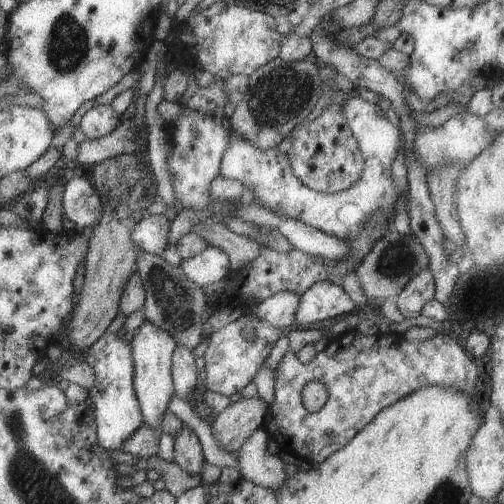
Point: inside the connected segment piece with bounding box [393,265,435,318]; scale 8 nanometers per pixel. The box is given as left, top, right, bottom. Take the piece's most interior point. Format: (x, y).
(421, 289)

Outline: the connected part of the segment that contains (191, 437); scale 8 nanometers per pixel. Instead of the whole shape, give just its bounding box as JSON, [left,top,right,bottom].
[173,422,204,475]

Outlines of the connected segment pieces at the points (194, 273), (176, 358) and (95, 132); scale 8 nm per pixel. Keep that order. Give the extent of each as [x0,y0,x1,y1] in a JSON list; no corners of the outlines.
[[179,245,230,287],[171,344,195,401],[79,105,118,139]]

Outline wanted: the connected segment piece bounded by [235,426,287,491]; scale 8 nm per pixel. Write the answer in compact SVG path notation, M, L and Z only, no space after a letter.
M261 426L251 432L251 436L243 442L243 446L235 452L237 470L240 478L259 484L271 490L277 490L287 480L283 471L284 463L266 447L268 434Z

